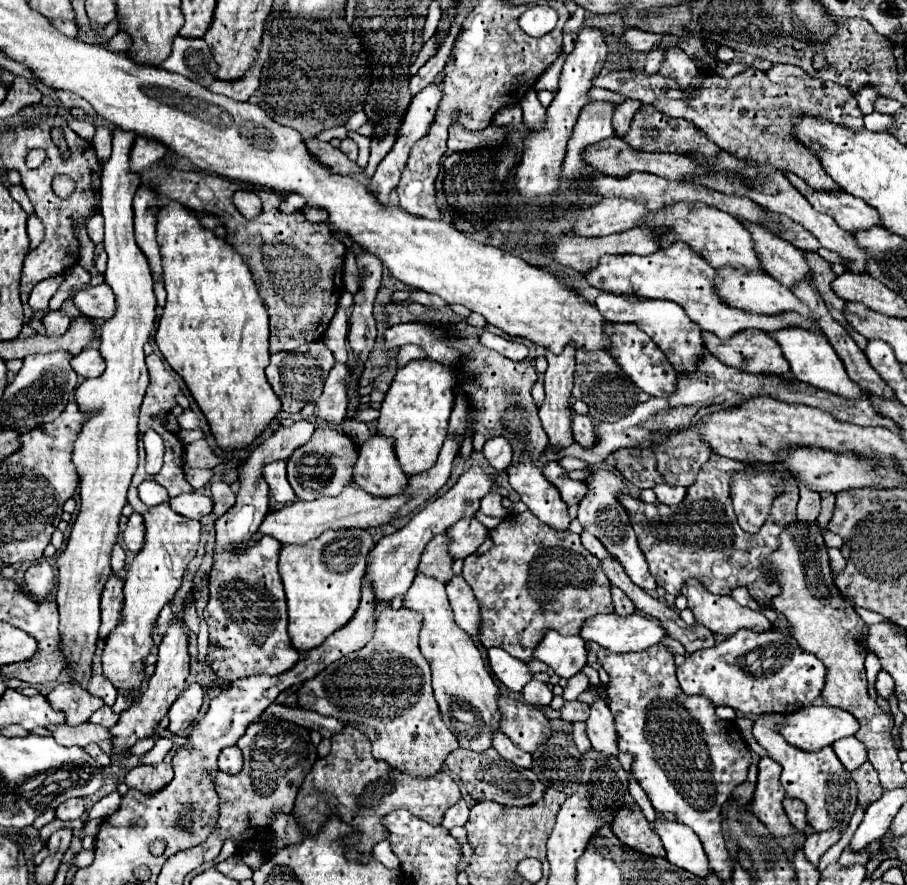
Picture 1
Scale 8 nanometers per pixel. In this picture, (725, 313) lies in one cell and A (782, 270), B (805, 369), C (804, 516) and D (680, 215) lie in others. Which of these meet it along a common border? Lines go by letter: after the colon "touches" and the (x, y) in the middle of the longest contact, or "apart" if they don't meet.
A: apart
B: touches (794, 326)
C: apart
D: touches (691, 249)

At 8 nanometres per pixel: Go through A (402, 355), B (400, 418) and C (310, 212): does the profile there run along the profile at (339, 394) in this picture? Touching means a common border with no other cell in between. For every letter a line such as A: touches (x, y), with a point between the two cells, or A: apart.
A: apart
B: apart
C: apart

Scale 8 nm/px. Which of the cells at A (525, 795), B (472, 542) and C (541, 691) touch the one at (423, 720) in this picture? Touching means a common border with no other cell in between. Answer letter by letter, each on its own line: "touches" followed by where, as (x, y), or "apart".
A: touches (449, 753)
B: apart
C: apart

